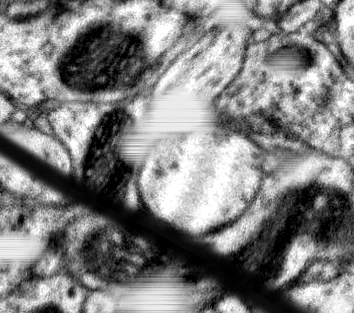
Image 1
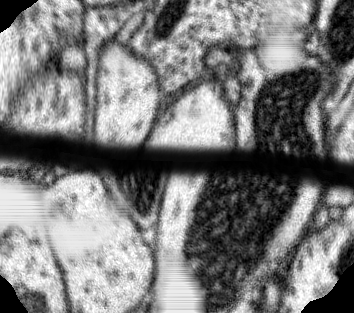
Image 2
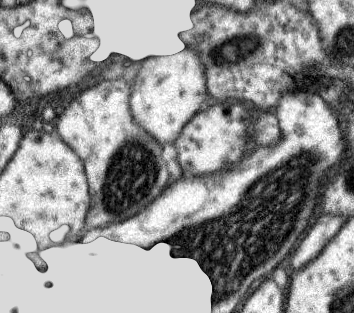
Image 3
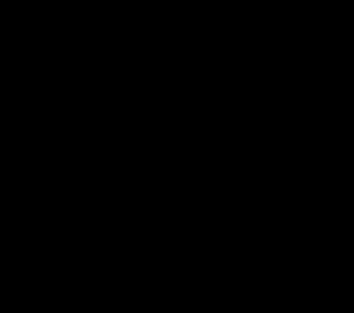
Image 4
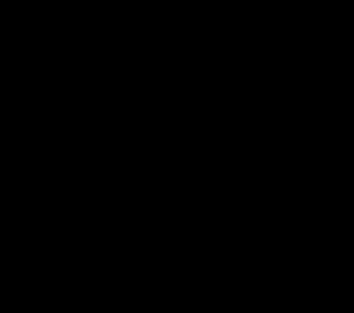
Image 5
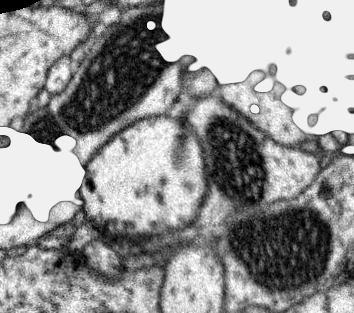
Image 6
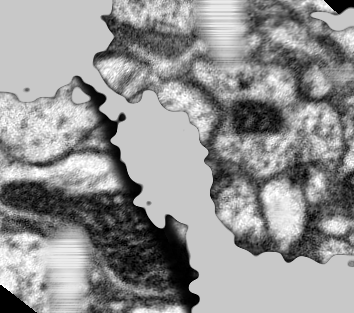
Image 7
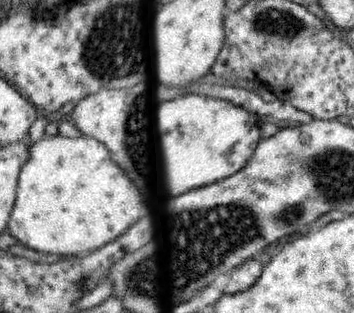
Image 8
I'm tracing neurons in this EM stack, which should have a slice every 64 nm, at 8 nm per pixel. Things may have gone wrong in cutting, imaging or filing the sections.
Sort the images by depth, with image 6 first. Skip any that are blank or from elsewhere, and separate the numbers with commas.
6, 8, 1, 2, 3, 7

